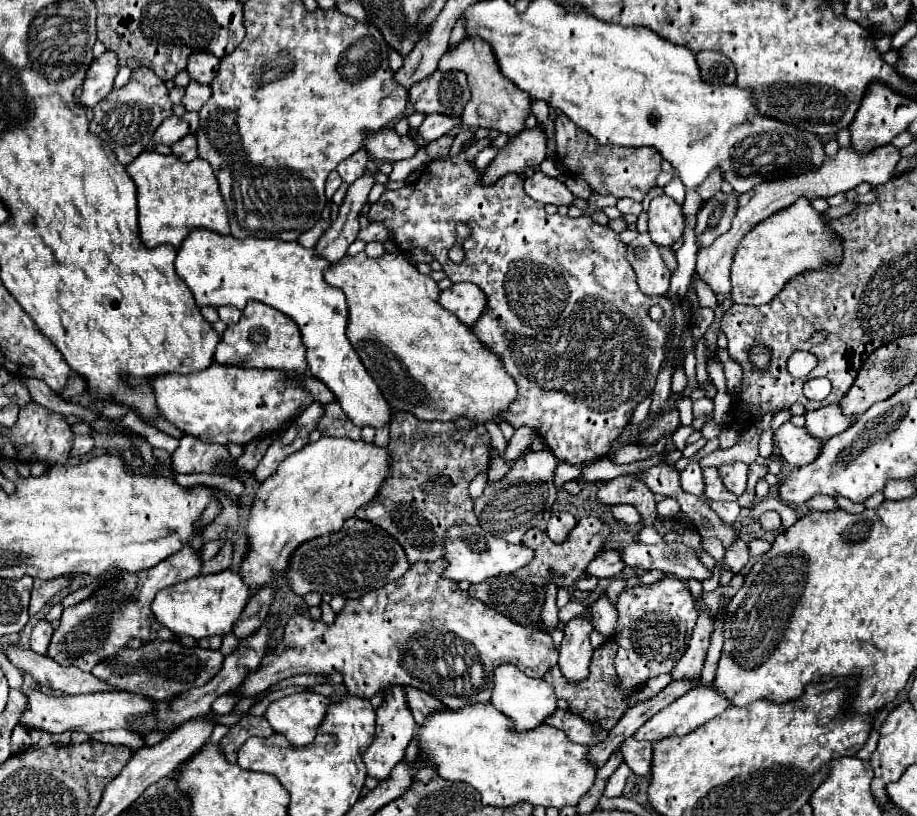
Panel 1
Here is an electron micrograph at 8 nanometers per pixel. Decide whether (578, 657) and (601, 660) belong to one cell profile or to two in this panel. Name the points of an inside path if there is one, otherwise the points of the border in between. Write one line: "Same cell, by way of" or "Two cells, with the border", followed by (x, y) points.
Two cells, with the border (557, 665), (560, 667), (562, 674), (567, 678), (567, 681), (582, 681), (589, 674), (590, 660), (595, 649)

